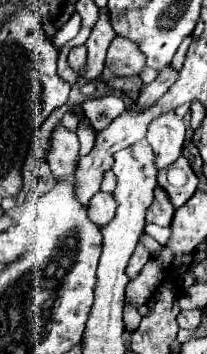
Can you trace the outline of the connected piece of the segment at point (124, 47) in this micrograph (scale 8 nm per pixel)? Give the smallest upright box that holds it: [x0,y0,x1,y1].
[101,36,145,82]

